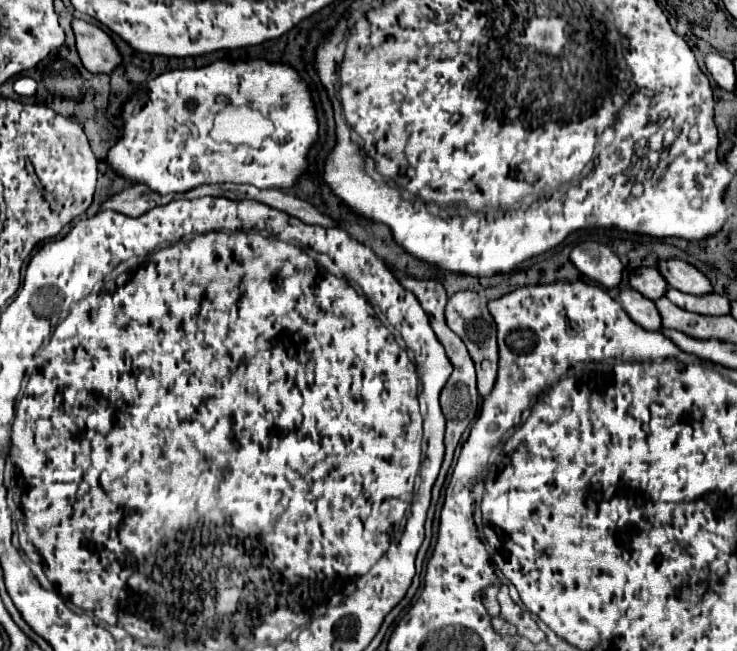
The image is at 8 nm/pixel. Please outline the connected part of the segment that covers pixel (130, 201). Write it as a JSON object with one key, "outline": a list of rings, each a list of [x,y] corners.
{"outline":[[[140,184],[126,188],[120,194],[112,196],[108,202],[104,202],[102,210],[116,210],[116,212],[136,218],[144,214],[146,210],[150,210],[150,190],[148,186],[140,186]]]}

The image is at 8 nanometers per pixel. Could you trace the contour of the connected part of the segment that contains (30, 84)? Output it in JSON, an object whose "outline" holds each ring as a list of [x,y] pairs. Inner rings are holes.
{"outline":[[[22,76],[22,78],[18,78],[16,82],[14,82],[14,90],[16,90],[16,94],[20,94],[20,96],[34,96],[36,94],[36,80],[32,80],[32,78],[28,78],[28,76]]]}

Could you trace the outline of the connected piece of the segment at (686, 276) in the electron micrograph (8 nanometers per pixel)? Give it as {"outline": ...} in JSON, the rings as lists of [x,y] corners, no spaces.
{"outline":[[[668,260],[660,262],[660,272],[670,288],[684,290],[686,294],[712,294],[710,280],[700,274],[694,266],[682,262],[682,260]]]}

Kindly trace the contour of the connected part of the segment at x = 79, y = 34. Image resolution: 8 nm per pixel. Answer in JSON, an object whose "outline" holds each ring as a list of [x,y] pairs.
{"outline":[[[74,20],[72,28],[80,60],[88,72],[112,74],[122,64],[122,56],[114,40],[102,28],[84,20]]]}

